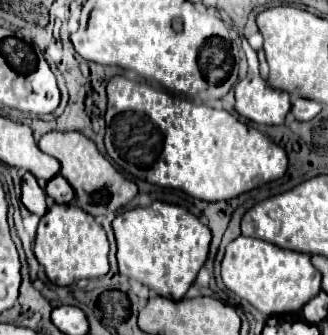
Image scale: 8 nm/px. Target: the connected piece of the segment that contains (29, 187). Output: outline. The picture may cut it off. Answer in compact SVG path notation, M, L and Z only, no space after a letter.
M25 174L23 176L23 194L21 194L21 202L25 204L25 208L31 212L31 214L37 214L37 216L43 216L45 210L47 210L47 194L43 192L43 188L37 184L37 178L33 174Z

